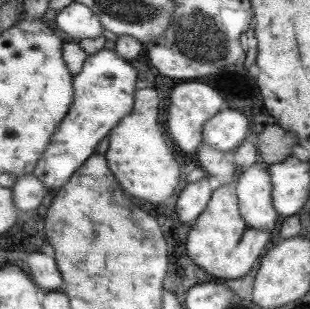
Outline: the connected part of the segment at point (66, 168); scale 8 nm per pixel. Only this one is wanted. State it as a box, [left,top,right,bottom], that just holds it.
[33,48,136,189]

